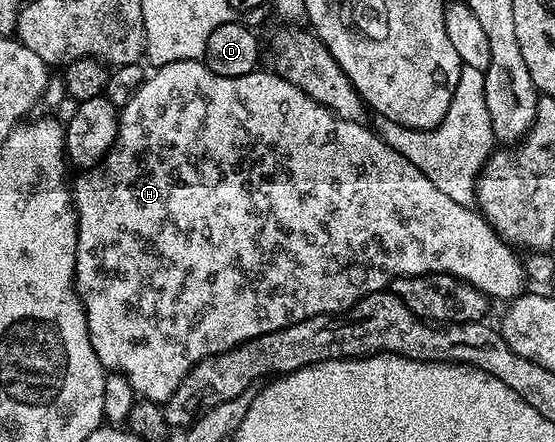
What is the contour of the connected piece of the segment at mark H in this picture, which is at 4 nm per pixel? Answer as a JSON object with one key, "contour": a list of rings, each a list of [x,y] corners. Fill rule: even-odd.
{"contour":[[[190,59],[187,62],[170,63],[165,67],[158,68],[154,73],[156,75],[148,74],[144,78],[143,84],[132,99],[119,111],[119,132],[111,147],[111,152],[105,156],[99,166],[92,167],[86,173],[80,174],[83,176],[77,181],[74,180],[73,183],[75,216],[79,218],[79,237],[77,239],[77,257],[75,258],[75,289],[79,293],[79,300],[83,302],[83,308],[87,314],[89,341],[93,345],[93,353],[97,353],[101,365],[108,372],[123,375],[125,381],[129,381],[129,385],[135,390],[136,396],[140,400],[165,405],[177,393],[179,386],[187,380],[187,375],[190,374],[192,368],[198,366],[199,363],[204,363],[215,355],[224,355],[227,351],[232,351],[251,339],[260,339],[263,335],[281,331],[286,327],[296,327],[298,323],[306,319],[312,319],[318,315],[335,317],[340,313],[350,312],[347,310],[350,307],[352,310],[366,295],[375,295],[378,291],[390,288],[400,277],[452,275],[454,279],[459,279],[462,283],[473,285],[491,301],[495,301],[495,299],[512,301],[524,294],[523,282],[526,281],[527,275],[523,272],[522,261],[515,256],[518,254],[511,245],[500,238],[478,210],[462,207],[452,198],[445,197],[444,193],[441,193],[441,189],[437,189],[437,185],[433,185],[433,181],[429,181],[429,177],[425,177],[425,173],[421,173],[421,169],[417,169],[417,165],[413,165],[413,161],[405,161],[405,157],[401,157],[401,153],[397,153],[397,149],[393,149],[381,136],[376,135],[370,126],[363,127],[362,122],[353,123],[337,118],[328,107],[322,107],[317,101],[313,101],[313,97],[309,97],[301,89],[297,89],[295,85],[285,81],[271,69],[268,71],[256,69],[245,76],[225,77],[211,72],[205,62]]]}

